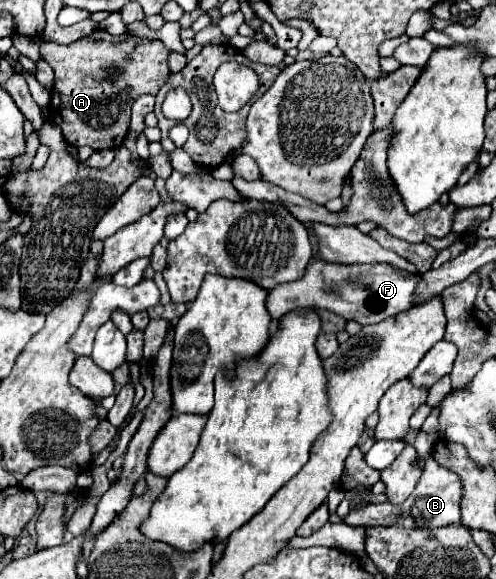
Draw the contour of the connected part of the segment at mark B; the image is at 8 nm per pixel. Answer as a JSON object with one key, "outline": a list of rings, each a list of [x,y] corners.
{"outline":[[[419,431],[413,444],[419,458],[423,460],[423,475],[415,487],[415,491],[407,497],[403,505],[367,505],[361,509],[351,509],[349,515],[345,517],[347,525],[361,525],[361,527],[373,527],[373,525],[399,525],[399,527],[425,527],[425,529],[437,529],[437,527],[447,527],[447,525],[461,525],[461,515],[459,515],[459,497],[461,497],[461,483],[455,473],[449,469],[441,467],[431,456],[431,450],[439,440],[437,433],[427,434]]]}

